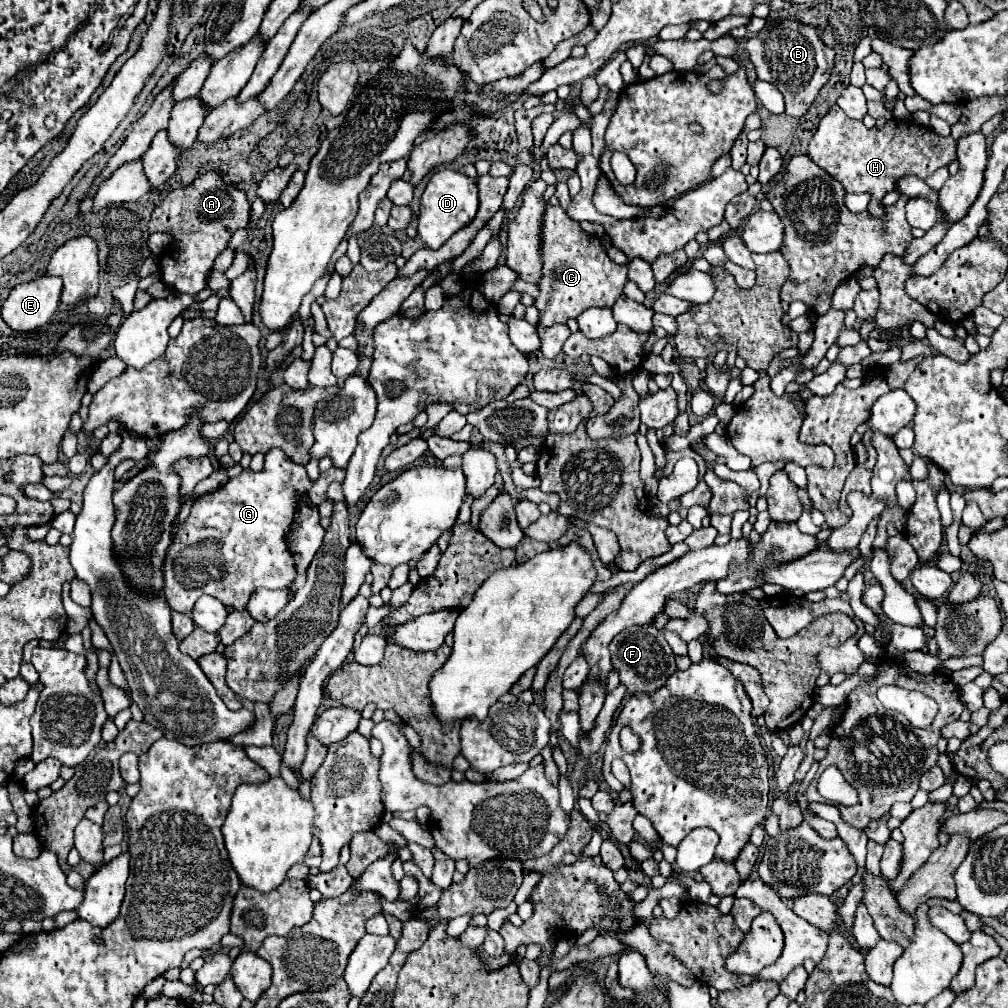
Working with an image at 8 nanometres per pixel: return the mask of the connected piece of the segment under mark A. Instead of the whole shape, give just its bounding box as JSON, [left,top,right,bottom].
[150,171,250,295]

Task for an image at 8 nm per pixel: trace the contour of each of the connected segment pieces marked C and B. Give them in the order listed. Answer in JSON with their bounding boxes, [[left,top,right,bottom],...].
[[536,205,628,325],[740,19,834,119]]

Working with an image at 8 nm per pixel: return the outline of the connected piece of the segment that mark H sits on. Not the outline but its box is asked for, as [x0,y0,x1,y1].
[808,105,956,217]

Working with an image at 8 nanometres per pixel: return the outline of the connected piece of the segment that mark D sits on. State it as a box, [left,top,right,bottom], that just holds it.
[418,171,478,249]

